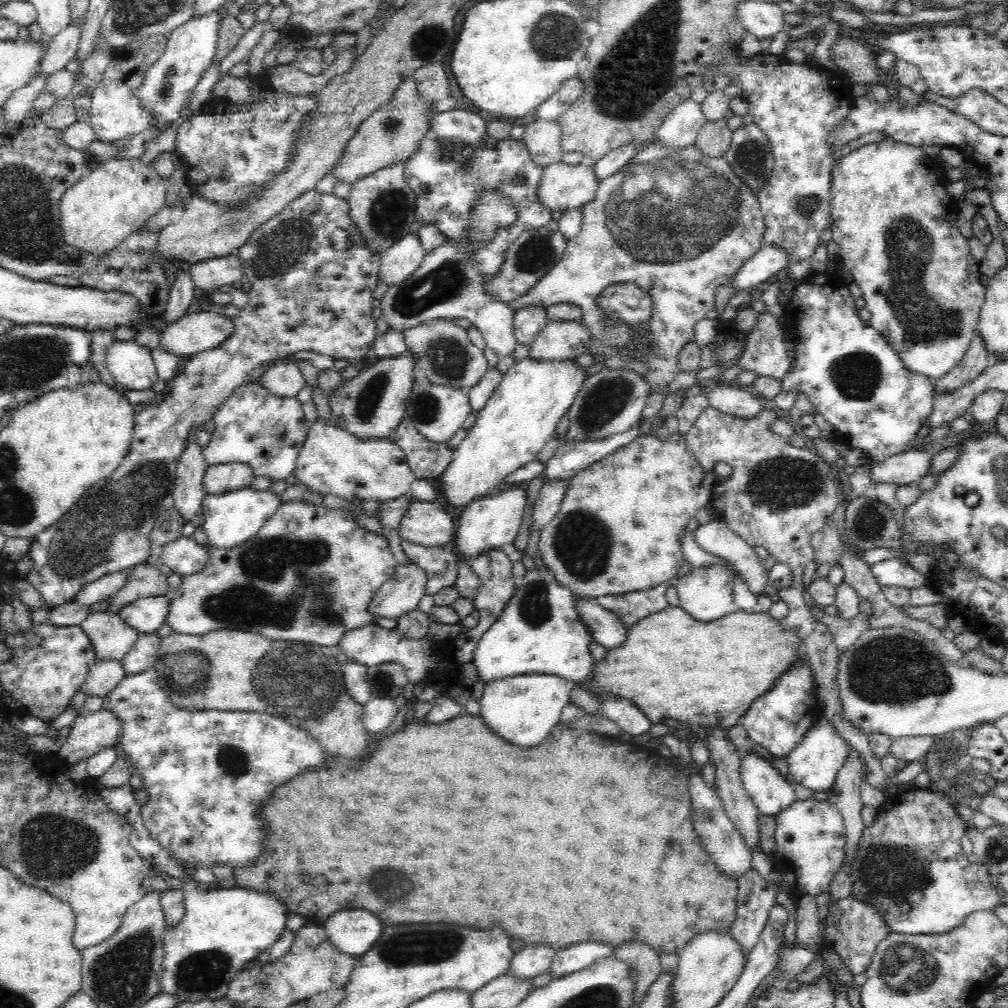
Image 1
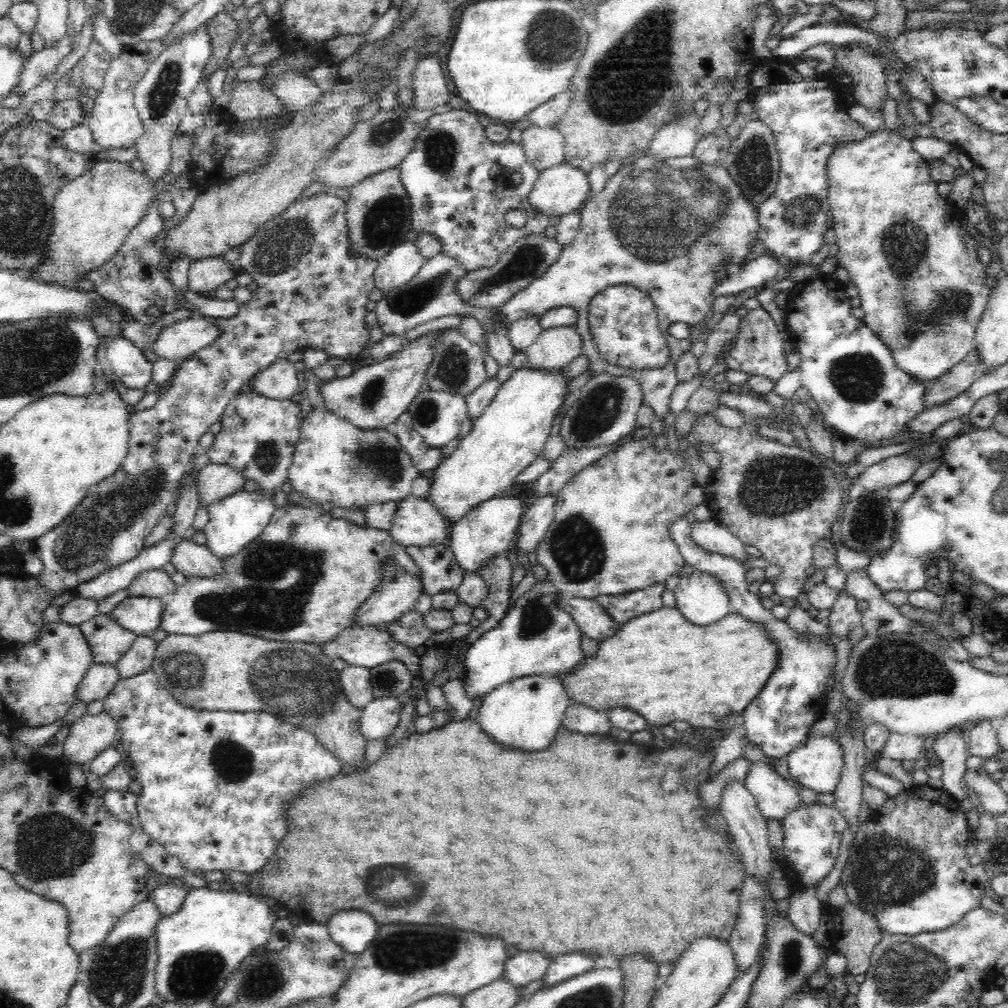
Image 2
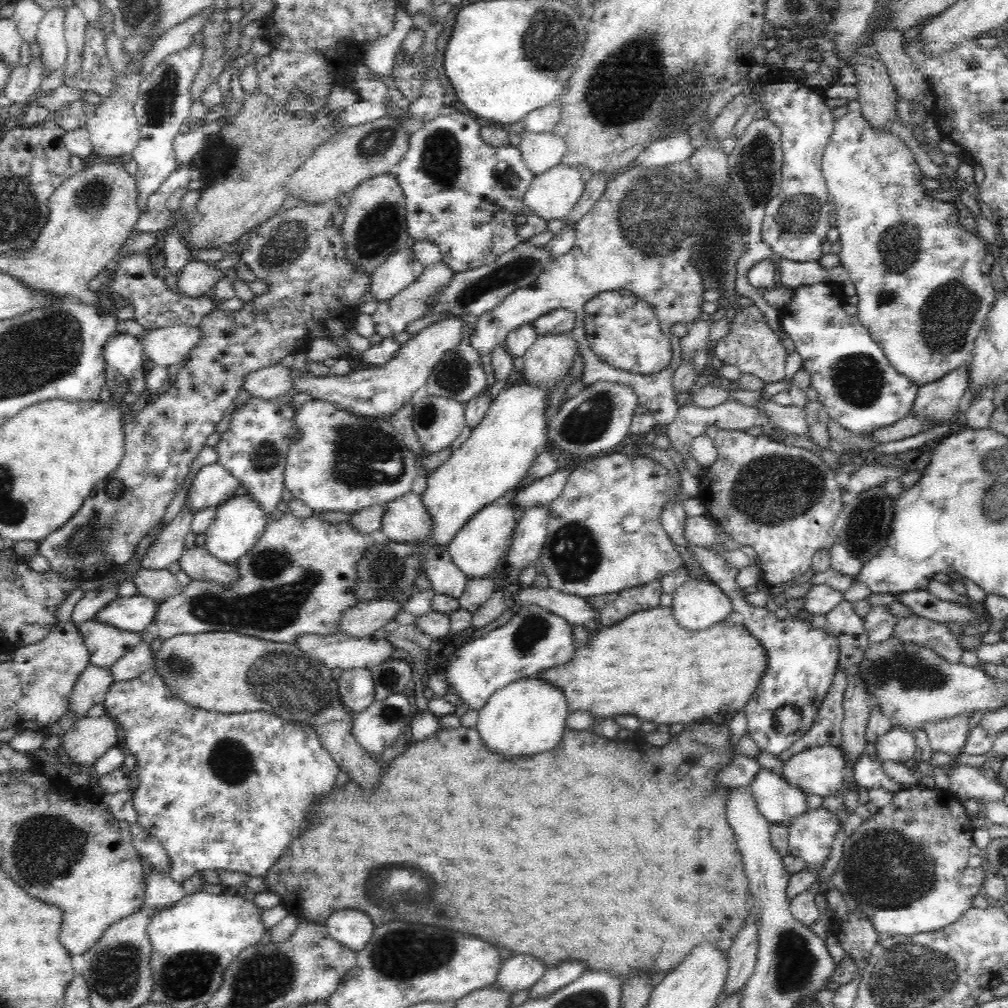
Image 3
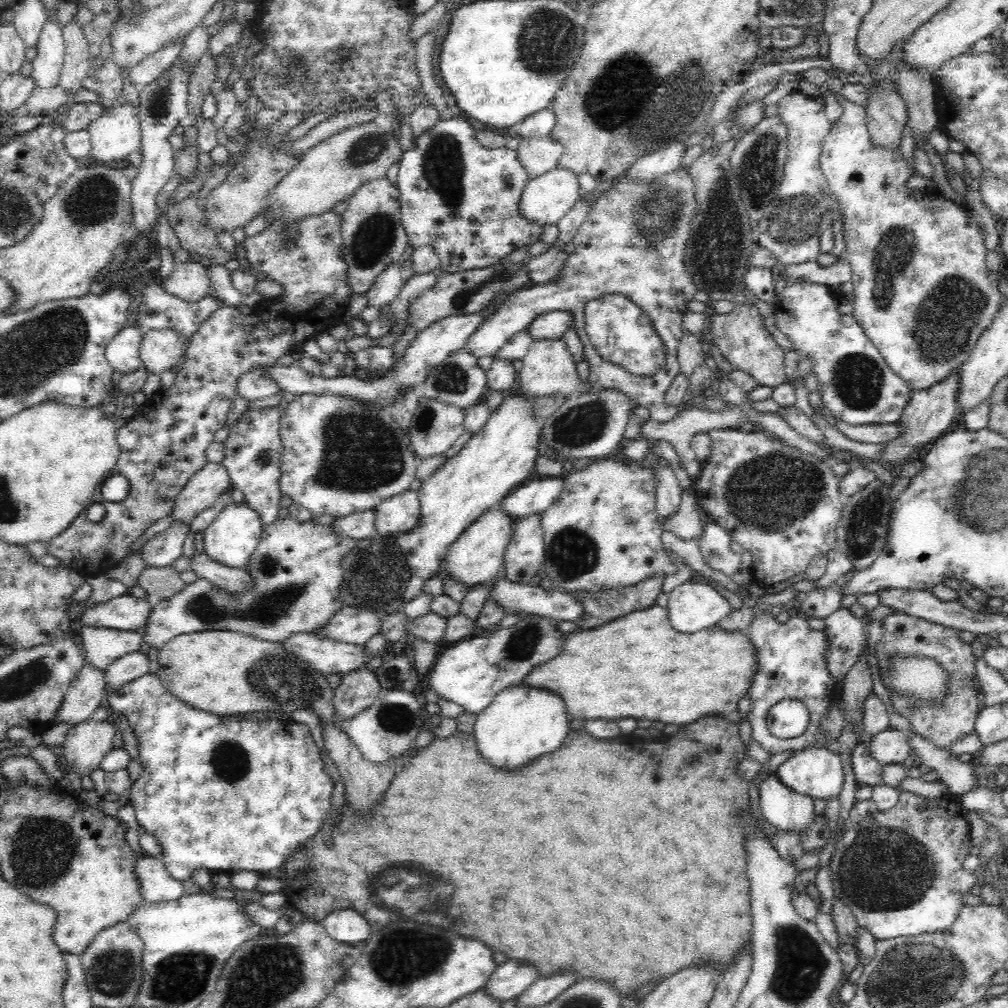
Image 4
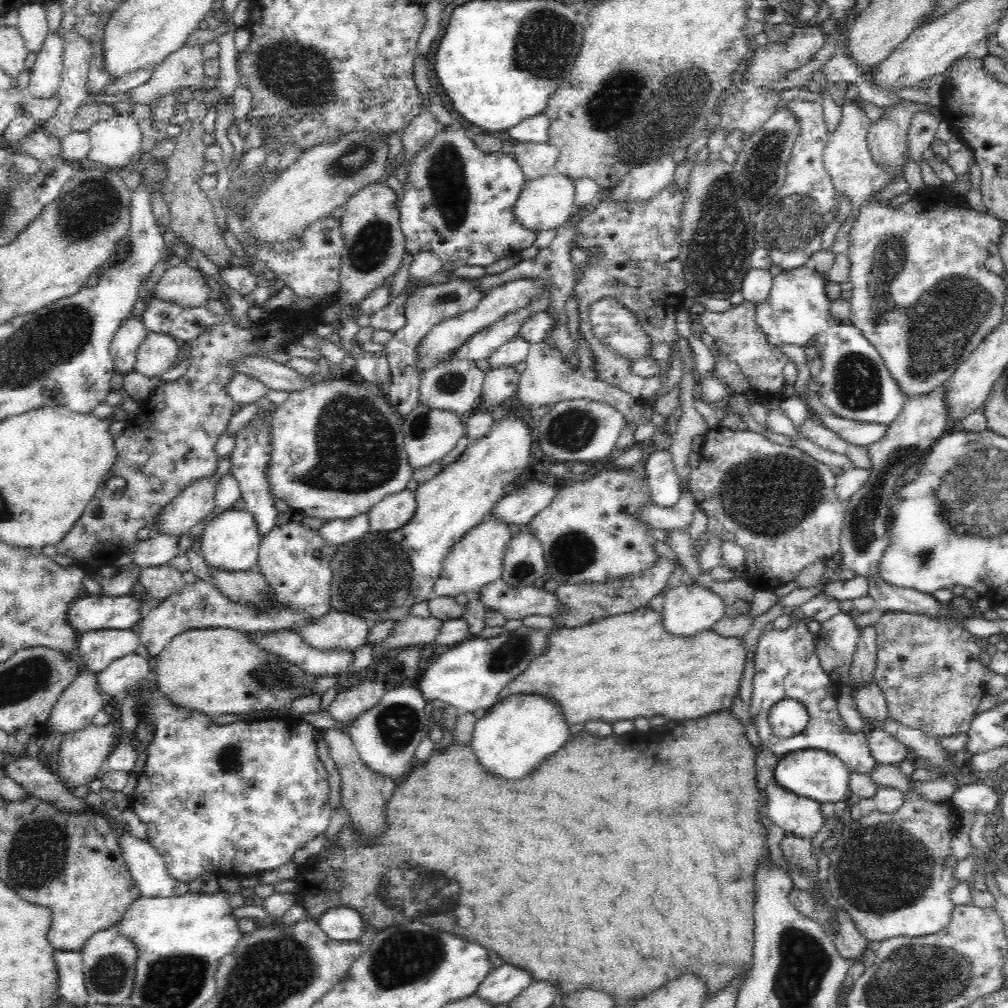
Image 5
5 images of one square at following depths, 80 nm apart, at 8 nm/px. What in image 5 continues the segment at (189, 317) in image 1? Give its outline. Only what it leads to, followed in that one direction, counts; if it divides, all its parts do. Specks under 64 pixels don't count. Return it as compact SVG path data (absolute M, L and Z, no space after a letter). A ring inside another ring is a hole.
M149 332L144 342L138 347L133 370L154 378L174 368L180 352L180 342L164 333Z

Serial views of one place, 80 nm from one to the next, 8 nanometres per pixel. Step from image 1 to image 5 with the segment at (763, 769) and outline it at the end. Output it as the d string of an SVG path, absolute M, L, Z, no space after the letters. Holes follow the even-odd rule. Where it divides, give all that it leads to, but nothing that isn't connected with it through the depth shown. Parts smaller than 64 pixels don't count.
M778 784L766 788L766 814L788 836L812 840L826 824L820 804L816 799L798 796Z

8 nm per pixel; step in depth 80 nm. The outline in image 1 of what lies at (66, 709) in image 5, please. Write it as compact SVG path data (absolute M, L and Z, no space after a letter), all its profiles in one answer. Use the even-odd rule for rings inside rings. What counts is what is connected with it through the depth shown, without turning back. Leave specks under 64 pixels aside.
M117 660L96 661L88 671L87 680L81 688L86 698L100 696L104 698L125 678L122 663Z

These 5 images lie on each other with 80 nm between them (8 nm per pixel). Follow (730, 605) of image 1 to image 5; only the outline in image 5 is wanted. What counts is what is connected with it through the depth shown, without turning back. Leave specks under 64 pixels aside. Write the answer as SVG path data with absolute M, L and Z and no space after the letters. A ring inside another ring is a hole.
M682 585L666 592L663 600L664 631L677 637L694 636L724 617L724 601L702 585Z

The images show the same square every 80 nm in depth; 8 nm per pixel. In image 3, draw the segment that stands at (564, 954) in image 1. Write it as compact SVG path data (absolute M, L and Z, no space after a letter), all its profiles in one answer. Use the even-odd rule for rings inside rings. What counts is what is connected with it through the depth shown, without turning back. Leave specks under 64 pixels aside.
M564 962L558 968L545 970L540 980L537 980L530 988L528 999L540 999L540 997L553 995L556 991L569 985L576 976L584 972L584 966L580 962Z

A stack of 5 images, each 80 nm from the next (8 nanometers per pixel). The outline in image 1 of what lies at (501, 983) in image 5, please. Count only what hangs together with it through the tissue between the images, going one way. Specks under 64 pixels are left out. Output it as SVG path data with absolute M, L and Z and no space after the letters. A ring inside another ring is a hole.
M526 946L513 954L507 972L520 981L533 979L548 972L555 955L556 952L548 946Z

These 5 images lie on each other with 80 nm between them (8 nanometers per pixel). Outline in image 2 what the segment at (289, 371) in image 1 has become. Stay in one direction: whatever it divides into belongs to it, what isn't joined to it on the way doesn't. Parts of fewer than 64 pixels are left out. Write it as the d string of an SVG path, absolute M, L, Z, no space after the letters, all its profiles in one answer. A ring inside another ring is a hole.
M280 359L268 368L256 372L251 378L250 387L255 393L272 399L290 399L298 392L298 378L294 363Z

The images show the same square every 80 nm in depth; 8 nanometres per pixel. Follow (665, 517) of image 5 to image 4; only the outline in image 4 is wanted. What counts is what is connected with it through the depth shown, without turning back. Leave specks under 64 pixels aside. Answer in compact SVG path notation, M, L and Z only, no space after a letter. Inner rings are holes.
M692 488L683 489L679 510L662 519L657 514L656 519L663 525L663 530L673 532L681 540L700 539L703 536L703 531L699 517L701 512L697 502L698 497Z

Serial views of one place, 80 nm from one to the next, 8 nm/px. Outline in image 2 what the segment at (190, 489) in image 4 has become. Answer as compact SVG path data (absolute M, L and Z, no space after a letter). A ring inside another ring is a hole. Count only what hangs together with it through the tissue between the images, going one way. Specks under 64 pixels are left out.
M210 463L198 473L195 481L198 503L207 506L232 493L242 491L245 476L224 464Z

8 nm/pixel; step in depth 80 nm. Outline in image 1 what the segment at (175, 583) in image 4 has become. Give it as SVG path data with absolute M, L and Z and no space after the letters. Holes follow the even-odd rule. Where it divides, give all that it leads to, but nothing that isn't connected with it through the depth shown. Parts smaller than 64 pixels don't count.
M140 564L132 568L124 586L111 596L112 606L109 612L116 613L122 604L147 596L169 595L169 587L166 575L157 566Z

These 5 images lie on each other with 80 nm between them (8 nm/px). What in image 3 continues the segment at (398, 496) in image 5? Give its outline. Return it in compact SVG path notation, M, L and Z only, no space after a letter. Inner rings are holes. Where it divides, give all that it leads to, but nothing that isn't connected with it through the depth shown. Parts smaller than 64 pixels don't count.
M412 491L384 504L384 514L380 524L379 534L396 543L420 543L430 534L432 519L424 509L421 495Z

